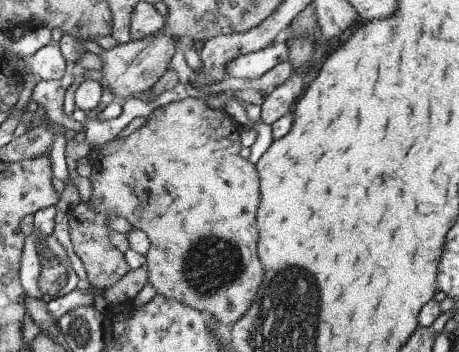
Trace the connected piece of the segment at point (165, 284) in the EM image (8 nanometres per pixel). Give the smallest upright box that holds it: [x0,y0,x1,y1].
[67,93,264,326]

